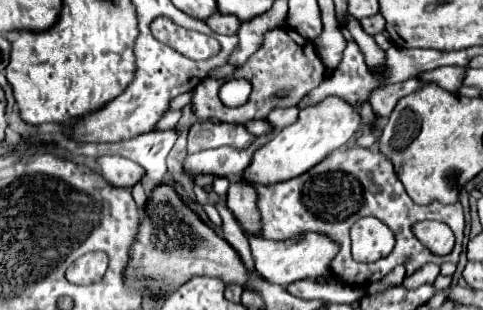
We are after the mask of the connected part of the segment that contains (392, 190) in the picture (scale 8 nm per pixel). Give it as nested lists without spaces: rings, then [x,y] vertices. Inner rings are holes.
[[[342,146],[326,158],[326,162],[320,162],[310,170],[310,174],[302,174],[302,178],[292,178],[290,182],[278,182],[274,186],[256,186],[258,194],[258,212],[262,214],[262,234],[270,240],[286,240],[292,236],[298,236],[302,232],[322,232],[332,236],[340,244],[338,256],[332,260],[330,270],[334,278],[342,280],[350,286],[366,286],[370,282],[380,280],[386,276],[394,266],[404,264],[406,272],[416,272],[422,264],[434,262],[440,264],[442,256],[432,254],[422,242],[418,242],[410,230],[414,222],[423,220],[437,220],[445,222],[452,228],[456,236],[454,250],[446,254],[446,262],[458,262],[460,250],[462,250],[462,238],[464,238],[464,214],[460,202],[444,206],[438,202],[432,202],[430,206],[418,206],[414,204],[400,180],[394,174],[392,162],[380,154],[380,150],[374,148],[360,148],[360,146]],[[362,216],[374,216],[382,220],[396,236],[394,256],[378,260],[378,264],[358,264],[354,262],[350,254],[350,228],[356,220]]]

